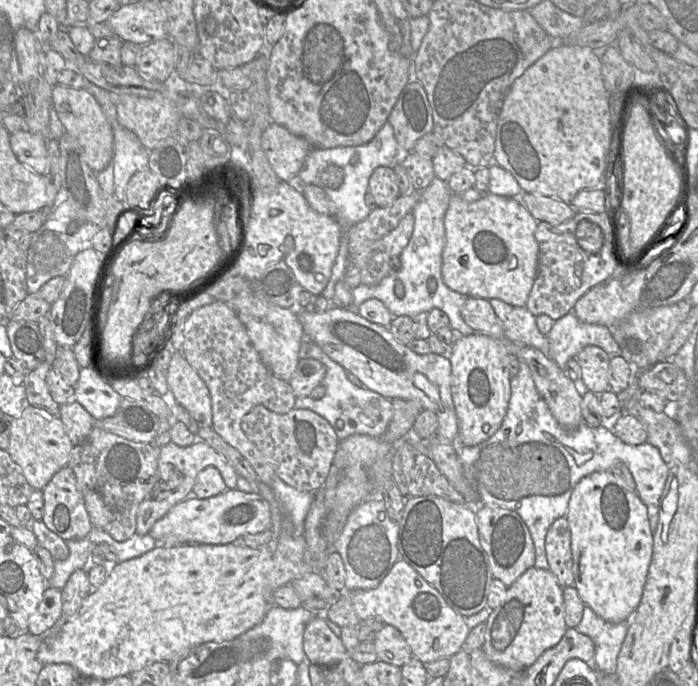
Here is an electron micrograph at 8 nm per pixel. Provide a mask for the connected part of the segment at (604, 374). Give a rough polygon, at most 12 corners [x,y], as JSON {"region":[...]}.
{"region":[[594,345],[575,356],[584,385],[596,395],[610,389],[611,357]]}

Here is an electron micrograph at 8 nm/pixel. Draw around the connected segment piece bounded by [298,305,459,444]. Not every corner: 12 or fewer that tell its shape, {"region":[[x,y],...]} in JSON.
{"region":[[354,308],[298,309],[305,337],[367,389],[418,401],[458,444],[450,359]]}

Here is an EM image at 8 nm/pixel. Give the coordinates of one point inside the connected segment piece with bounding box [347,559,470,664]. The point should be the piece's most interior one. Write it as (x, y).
(403, 599)

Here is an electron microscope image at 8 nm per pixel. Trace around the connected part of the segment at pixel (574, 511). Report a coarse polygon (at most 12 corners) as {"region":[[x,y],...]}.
{"region":[[611,471],[566,513],[574,587],[631,619],[653,555],[646,505]]}

